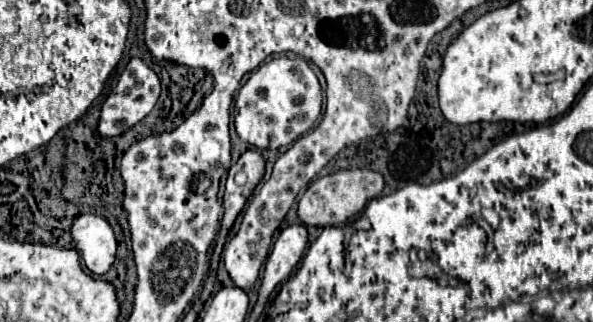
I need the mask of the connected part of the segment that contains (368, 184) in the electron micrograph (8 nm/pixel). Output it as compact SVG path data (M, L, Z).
M370 169L336 171L332 175L318 177L308 185L306 193L298 201L298 217L304 225L318 225L318 227L344 225L350 217L360 213L368 201L378 197L382 189L384 189L384 179L376 171Z

